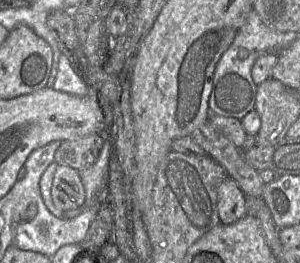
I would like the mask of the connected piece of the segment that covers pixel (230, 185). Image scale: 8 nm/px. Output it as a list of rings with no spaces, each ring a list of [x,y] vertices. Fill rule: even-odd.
[[[231,177],[226,178],[218,188],[218,213],[220,223],[232,224],[248,214],[246,195]]]

